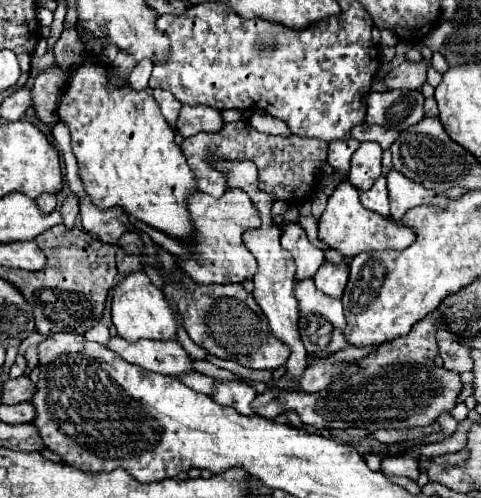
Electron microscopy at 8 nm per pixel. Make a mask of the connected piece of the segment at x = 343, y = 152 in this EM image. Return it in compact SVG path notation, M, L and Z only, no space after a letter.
M347 139L347 141L331 141L329 143L329 155L327 155L327 163L339 171L339 173L347 173L349 171L349 163L351 163L351 155L357 151L359 141L355 139Z

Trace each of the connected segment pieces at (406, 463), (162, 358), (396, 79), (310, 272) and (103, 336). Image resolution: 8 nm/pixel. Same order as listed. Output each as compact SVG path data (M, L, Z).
M407 451L407 455L383 455L381 473L385 477L409 477L417 481L419 465L417 465L417 451Z
M113 337L107 347L113 349L117 355L121 355L125 361L141 365L143 369L149 369L155 373L183 377L195 371L193 359L177 341L141 339L137 343L127 343L121 337Z
M405 61L403 65L391 69L391 73L383 79L387 89L421 89L425 83L425 73L427 73L427 63L415 65Z
M289 223L285 227L281 245L283 245L283 249L287 249L291 253L293 261L297 265L297 271L295 271L297 281L313 277L317 273L317 269L325 263L323 251L309 243L309 239L299 223Z
M99 323L99 325L91 327L91 329L85 333L85 339L107 345L107 341L111 339L111 335L109 335L109 327L107 327L107 325L103 325L103 323Z

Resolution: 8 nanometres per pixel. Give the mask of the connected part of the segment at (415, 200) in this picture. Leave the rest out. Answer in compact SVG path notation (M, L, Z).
M389 169L387 173L387 189L389 189L389 203L391 203L391 217L401 221L407 209L417 205L447 205L447 197L425 189L423 185L403 177L397 169Z

